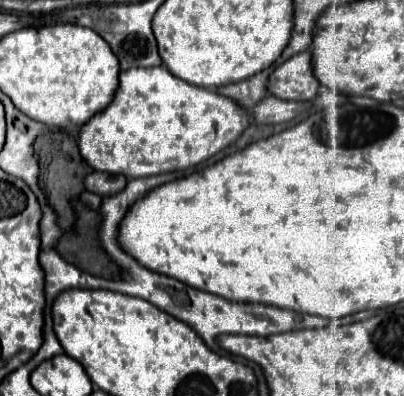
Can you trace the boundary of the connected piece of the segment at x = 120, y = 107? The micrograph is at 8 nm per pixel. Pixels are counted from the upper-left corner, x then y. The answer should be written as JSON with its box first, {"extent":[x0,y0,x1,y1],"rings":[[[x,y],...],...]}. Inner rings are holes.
{"extent":[77,64,251,176],"rings":[[[163,64],[155,68],[129,68],[119,74],[119,88],[109,104],[109,108],[97,112],[85,126],[79,128],[77,144],[83,160],[99,172],[123,174],[127,176],[153,176],[163,172],[175,172],[193,168],[209,156],[217,154],[225,146],[233,144],[237,136],[249,126],[251,114],[243,110],[231,98],[217,92],[191,86],[175,78]]]}

